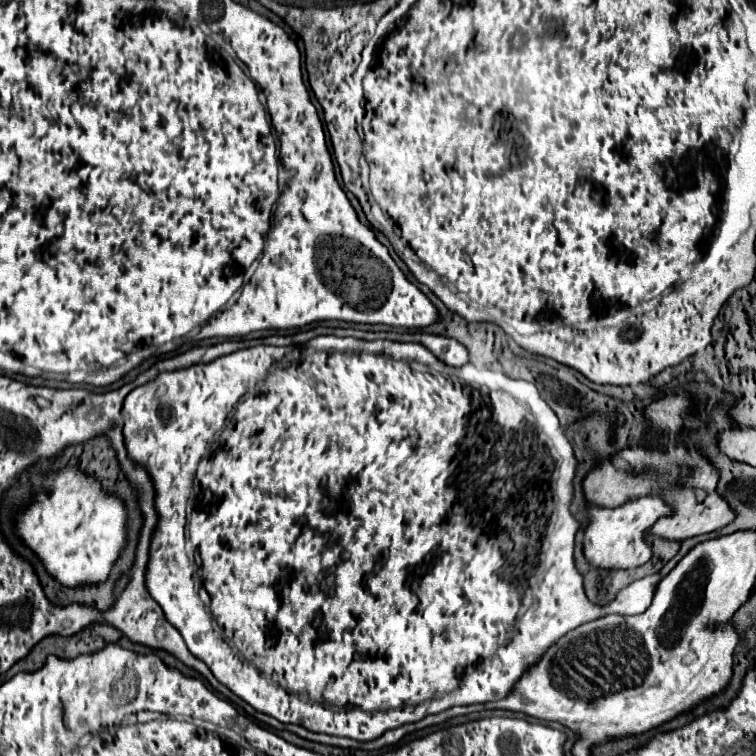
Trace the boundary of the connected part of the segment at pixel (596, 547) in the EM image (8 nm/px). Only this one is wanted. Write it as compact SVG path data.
M660 494L628 500L618 508L586 506L584 512L590 524L584 530L584 556L598 570L628 570L646 564L652 558L652 548L644 540L646 532L664 516L672 516L674 508Z

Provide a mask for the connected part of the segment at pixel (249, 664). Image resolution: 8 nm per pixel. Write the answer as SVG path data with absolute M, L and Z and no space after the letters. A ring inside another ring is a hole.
M316 336L316 338L312 338L312 340L310 340L310 342L308 342L308 344L302 344L302 346L254 346L254 348L244 348L244 350L236 350L236 352L232 352L232 354L226 354L226 356L220 356L220 358L216 358L216 360L212 360L212 362L206 362L206 364L192 364L192 366L188 366L188 368L182 368L182 370L174 370L174 372L162 372L162 374L158 374L158 376L156 376L156 378L154 378L154 380L150 380L150 382L148 382L148 384L144 384L144 386L138 386L138 388L134 388L134 390L132 390L132 392L130 392L130 394L128 394L128 396L126 396L126 408L124 408L124 416L126 416L126 426L124 426L124 438L126 438L126 448L128 448L128 456L132 456L132 460L140 460L140 462L142 462L142 464L144 464L144 466L146 466L146 468L148 468L148 474L150 474L150 476L152 476L152 480L156 480L156 510L158 510L158 512L160 512L160 528L156 528L156 532L154 532L154 538L152 538L152 560L150 560L150 564L148 564L148 576L146 576L146 584L148 584L148 592L150 592L150 596L152 596L152 598L154 598L154 600L156 600L156 602L158 602L158 604L160 604L160 608L162 608L162 610L164 610L164 616L166 616L166 620L168 620L168 622L170 622L170 624L172 624L172 626L174 626L174 628L176 628L176 630L178 630L178 632L180 632L180 634L182 634L182 638L184 638L184 642L186 642L186 646L188 646L188 650L190 650L190 652L192 652L192 654L194 654L194 656L196 656L196 658L198 658L198 660L202 660L202 662L204 662L204 664L206 664L206 666L208 666L208 668L210 668L210 672L212 672L212 674L214 674L214 676L216 676L216 680L220 680L220 684L224 684L224 686L226 686L226 688L230 688L230 690L232 690L232 692L234 692L234 694L236 694L236 696L238 696L238 698L242 698L242 700L246 700L246 702L248 702L248 704L250 704L250 706L252 706L252 708L256 708L256 710L258 710L258 712L264 712L264 714L268 714L268 716L272 716L272 718L276 718L276 720L280 720L280 722L282 722L282 724L298 724L298 726L304 726L304 728L306 728L306 730L310 730L310 732L322 732L322 734L330 734L330 736L346 736L346 738L352 738L352 740L360 740L360 742L368 742L368 740L376 740L376 736L380 736L380 734L382 734L382 732L386 732L386 730L392 730L392 728L398 728L398 726L400 726L400 724L408 724L408 722L418 722L418 720L420 720L420 718L424 718L424 716L426 716L426 714L436 714L436 712L442 712L442 710L446 710L446 708L452 708L452 706L466 706L466 704L482 704L482 702L492 702L492 700L500 700L500 698L504 698L504 696L506 696L506 694L508 694L508 692L510 692L510 690L512 690L512 684L514 684L514 682L516 682L516 680L520 680L520 676L522 676L522 674L524 674L524 672L526 672L526 670L528 670L528 668L530 668L530 664L534 664L534 662L536 662L536 660L538 660L538 658L540 658L540 656L542 656L542 654L544 654L544 648L548 648L548 644L554 644L554 642L556 642L556 640L558 640L558 638L560 638L560 636L564 636L564 634L566 634L566 632L570 632L570 630L574 630L574 628L578 628L578 626L580 626L580 624L584 624L584 622L590 622L590 620L596 620L596 618L600 618L600 616L604 616L604 614L642 614L642 612L644 612L644 610L646 610L646 608L648 608L648 606L650 606L650 602L652 602L652 598L654 598L654 592L656 592L656 586L658 586L658 582L660 582L660 580L662 580L662 576L660 576L660 574L652 574L652 576L646 576L646 578L640 578L640 580L636 580L636 582L632 582L632 584L630 584L630 586L628 586L628 588L624 588L624 592L620 592L620 596L616 596L616 600L614 600L614 602L612 602L612 604L606 604L606 606L604 606L604 608L596 608L596 604L592 604L592 602L590 602L590 600L588 600L588 598L586 598L586 594L584 594L584 586L582 586L582 576L580 576L580 574L578 574L578 572L576 572L576 566L574 566L574 558L572 558L572 552L574 552L574 534L576 534L576 532L578 532L578 522L576 522L576 520L574 520L574 518L572 518L572 514L570 514L570 510L568 510L568 508L570 508L570 502L571 502L571 500L572 500L572 496L573 496L573 491L574 491L574 489L573 489L573 479L574 479L574 477L575 477L575 473L576 473L576 458L574 458L574 454L572 454L572 446L570 446L570 444L568 444L568 440L566 440L566 436L564 436L564 432L562 432L562 428L560 428L560 424L558 424L558 420L556 420L556 414L554 414L554 412L552 412L552 408L548 408L548 404L546 404L546 402L544 402L544 400L542 400L542 398L540 398L540 394L538 394L538 390L536 390L536 386L534 386L534 384L532 384L532 382L524 382L524 380L512 380L512 378L508 378L508 376L504 376L504 374L502 374L502 372L488 372L488 370L478 370L478 368L474 368L474 366L472 366L472 364L466 364L466 366L462 366L462 368L450 368L450 366L448 366L448 364L444 364L444 362L440 362L440 360L438 360L438 358L436 358L436 356L434 356L434 354L432 354L432 352L430 352L430 350L426 350L426 348L424 348L424 346L422 346L422 344L412 344L412 342L410 342L410 344L404 344L404 342L390 342L390 340L374 340L374 342L368 342L368 340L356 340L356 338L338 338L338 336ZM534 422L536 422L536 456L534 456ZM218 430L220 430L220 436L222 436L222 444L220 444L220 440L218 440L218 442L214 442L214 438L212 438L212 436L214 436L214 434L216 434L216 432L218 432ZM216 444L220 444L220 446L228 446L228 448L240 448L240 452L242 452L242 454L240 454L240 452L232 452L232 450L228 450L228 452L230 452L230 454L212 454L212 448L216 448ZM536 508L548 508L548 510L544 510L544 516L536 516ZM186 524L188 524L188 534L190 534L190 544L192 544L192 548L190 548L190 550L188 550L188 552L186 552ZM520 588L528 588L528 600L526 600L526 596L522 596L522 590L520 590Z

